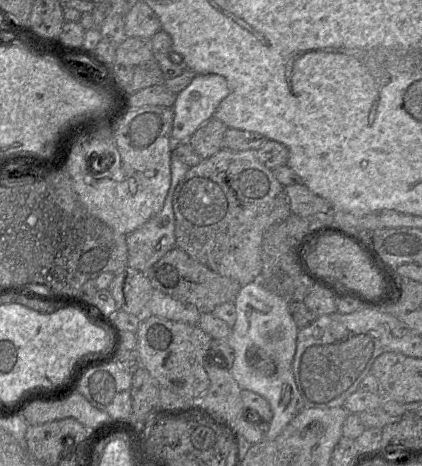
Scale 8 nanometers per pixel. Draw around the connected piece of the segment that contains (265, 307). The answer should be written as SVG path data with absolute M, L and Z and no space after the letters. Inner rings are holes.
M258 281L243 286L234 301L237 319L227 338L234 352L230 372L242 390L261 395L271 405L273 417L263 440L275 439L302 410L302 398L293 373L300 329L290 314L289 303L290 300L266 289Z

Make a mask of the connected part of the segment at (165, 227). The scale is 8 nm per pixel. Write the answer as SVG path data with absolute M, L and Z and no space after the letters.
M173 155L171 158L171 185L165 198L164 204L161 210L151 217L145 224L126 235L127 247L128 247L128 267L134 268L140 272L146 272L152 265L154 265L160 258L162 258L167 252L176 247L175 238L175 215L173 211L173 195L178 183L184 178L189 166L182 162L177 155Z

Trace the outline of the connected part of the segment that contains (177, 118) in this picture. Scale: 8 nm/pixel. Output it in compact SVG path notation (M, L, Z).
M218 74L196 75L191 83L177 94L171 138L174 143L188 141L194 132L214 117L214 113L230 93L228 81Z

